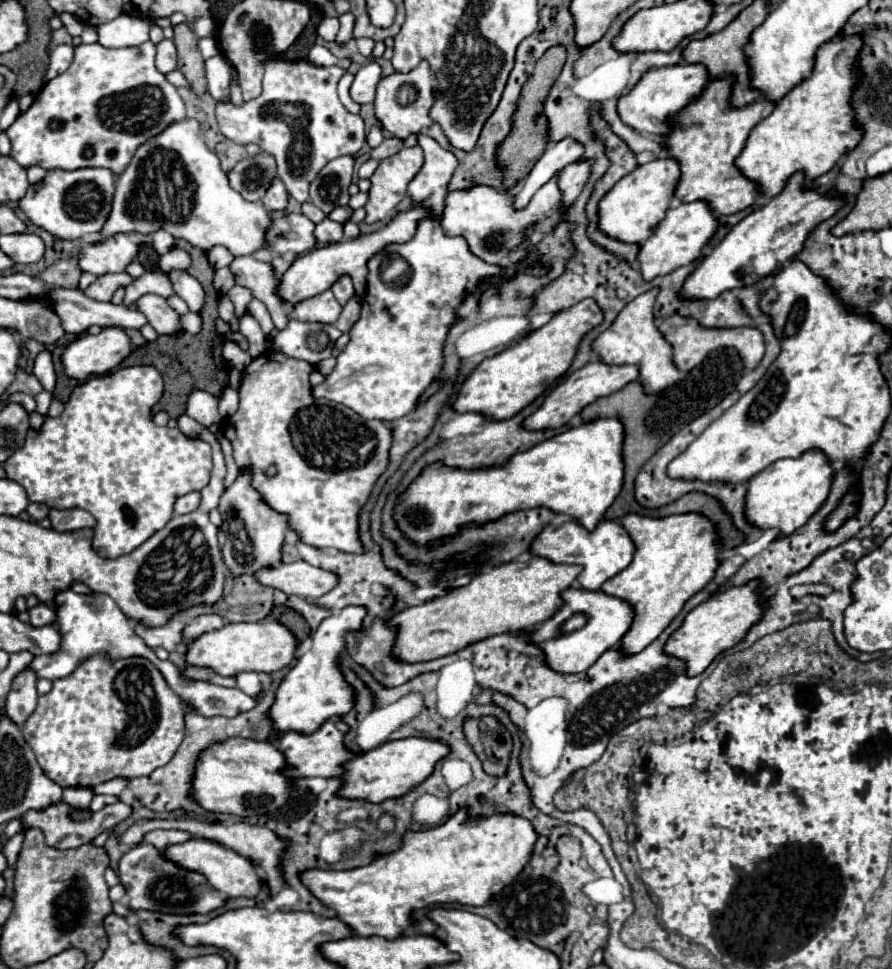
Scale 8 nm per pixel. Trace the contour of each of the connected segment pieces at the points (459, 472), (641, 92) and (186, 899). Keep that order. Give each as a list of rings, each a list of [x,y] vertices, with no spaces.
[[[597,419],[583,423],[581,427],[569,429],[553,439],[547,439],[535,445],[529,451],[513,455],[501,467],[481,467],[481,469],[453,469],[445,463],[433,463],[421,469],[419,477],[399,495],[395,503],[393,519],[397,529],[413,543],[431,545],[433,541],[443,541],[455,537],[463,527],[485,525],[499,521],[507,513],[521,509],[547,507],[555,513],[569,515],[587,531],[593,531],[595,525],[603,519],[605,511],[617,497],[623,485],[623,425],[617,419]]]
[[[679,63],[673,67],[649,69],[641,75],[639,83],[627,95],[619,97],[619,101],[617,101],[619,117],[625,125],[635,129],[637,133],[665,135],[669,131],[667,117],[681,111],[687,103],[691,103],[691,99],[695,99],[695,95],[699,95],[699,91],[703,91],[707,81],[709,81],[709,73],[703,65]]]
[[[135,845],[131,847],[119,861],[117,871],[121,883],[125,885],[129,897],[129,909],[149,909],[149,911],[163,911],[163,913],[211,913],[219,909],[227,897],[215,891],[207,879],[199,873],[185,871],[171,861],[163,859],[161,851],[153,845]]]

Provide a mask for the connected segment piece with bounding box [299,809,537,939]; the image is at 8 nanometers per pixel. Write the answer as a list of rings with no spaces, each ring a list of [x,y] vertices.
[[[465,809],[457,811],[455,815],[451,815],[443,825],[437,825],[433,829],[427,829],[427,831],[407,831],[403,835],[403,845],[401,849],[393,851],[393,853],[387,853],[387,855],[379,855],[375,857],[369,865],[365,867],[357,867],[357,869],[349,869],[349,871],[333,871],[333,869],[311,869],[311,871],[303,871],[303,875],[299,875],[301,883],[329,909],[333,909],[337,913],[337,917],[347,923],[351,929],[353,929],[353,935],[361,935],[361,937],[367,937],[367,935],[379,935],[379,937],[385,937],[385,939],[395,939],[399,937],[409,925],[411,925],[411,919],[409,919],[409,913],[417,907],[427,907],[427,905],[433,905],[433,903],[461,903],[461,905],[485,905],[489,903],[491,895],[497,895],[507,883],[511,883],[517,873],[527,865],[529,857],[531,857],[531,851],[535,847],[535,841],[537,841],[537,833],[533,829],[533,825],[523,819],[523,817],[517,817],[517,815],[511,815],[511,813],[497,813],[493,817],[469,817]]]

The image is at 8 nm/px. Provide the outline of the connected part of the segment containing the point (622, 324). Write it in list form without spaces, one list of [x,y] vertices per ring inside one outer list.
[[[653,287],[651,291],[635,297],[629,301],[611,323],[607,331],[603,331],[593,343],[591,349],[599,355],[599,359],[607,365],[637,365],[639,367],[639,383],[643,385],[645,393],[659,393],[679,381],[679,371],[671,363],[671,345],[663,339],[653,323],[653,305],[659,289]]]

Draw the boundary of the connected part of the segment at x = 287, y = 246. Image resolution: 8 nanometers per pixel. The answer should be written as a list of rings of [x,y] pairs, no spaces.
[[[289,213],[273,219],[271,227],[267,227],[267,249],[275,251],[277,255],[307,253],[317,245],[313,229],[315,225],[301,213]]]

